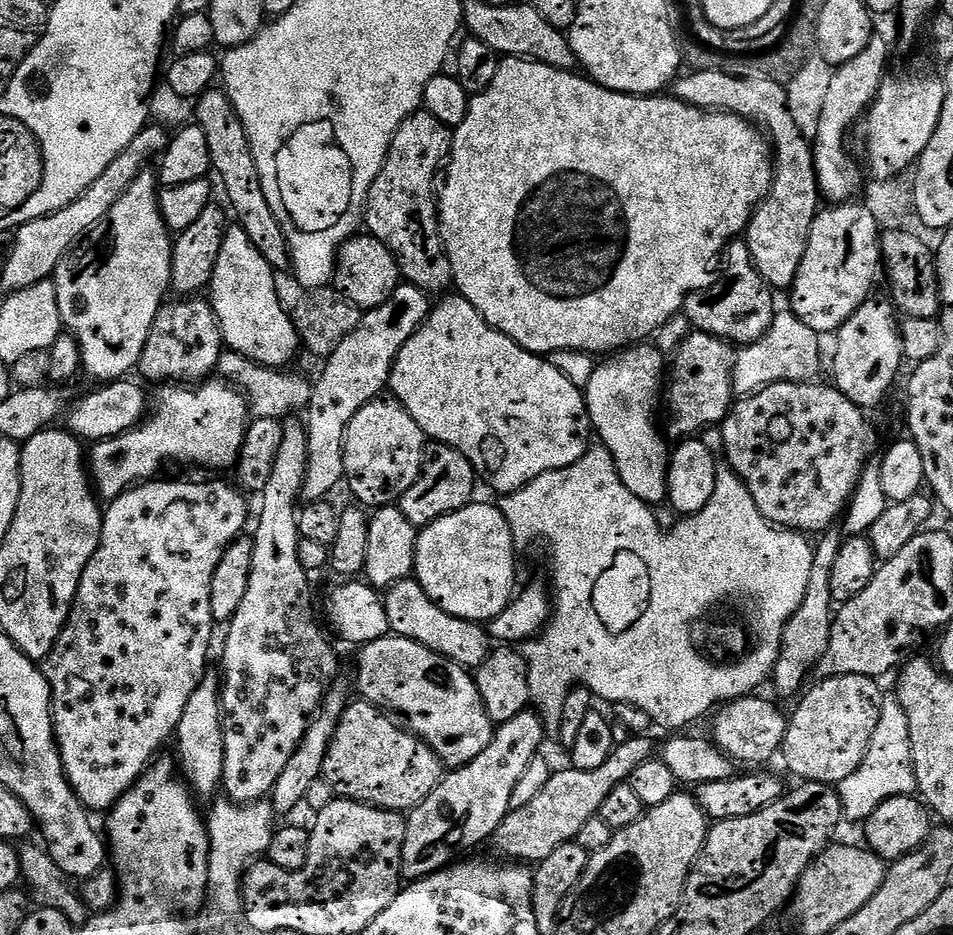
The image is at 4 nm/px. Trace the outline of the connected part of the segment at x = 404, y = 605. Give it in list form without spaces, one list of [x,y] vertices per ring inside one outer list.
[[[409,578],[392,585],[383,593],[386,615],[391,631],[397,636],[418,642],[439,656],[445,656],[463,668],[475,670],[480,667],[490,651],[490,637],[475,620],[463,620],[457,616],[446,614],[433,600],[415,578]]]

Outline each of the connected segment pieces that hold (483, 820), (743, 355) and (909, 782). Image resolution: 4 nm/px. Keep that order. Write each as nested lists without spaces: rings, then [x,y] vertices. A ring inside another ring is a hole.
[[[529,710],[518,714],[518,718],[510,718],[510,722],[499,725],[495,729],[490,746],[486,746],[486,750],[482,750],[482,754],[478,754],[478,758],[474,758],[474,762],[464,765],[463,768],[457,768],[449,771],[441,780],[440,785],[433,790],[428,797],[417,808],[411,809],[407,813],[407,826],[405,830],[405,844],[402,846],[401,870],[403,879],[411,882],[414,880],[422,880],[426,876],[433,876],[436,872],[441,872],[443,868],[449,867],[457,859],[459,852],[464,852],[467,848],[476,848],[480,843],[491,841],[492,836],[498,830],[498,826],[508,817],[510,811],[510,794],[514,794],[514,786],[518,786],[518,778],[522,778],[522,774],[526,774],[526,766],[530,766],[530,762],[541,751],[540,747],[546,744],[543,722],[535,711]]]
[[[791,310],[777,311],[774,322],[770,326],[770,330],[766,330],[764,337],[754,341],[753,344],[743,345],[737,351],[736,369],[732,371],[733,393],[737,397],[743,398],[761,392],[766,386],[778,382],[789,380],[795,384],[802,384],[815,381],[819,377],[816,375],[820,372],[820,340],[822,340],[821,333],[810,330],[810,326],[806,326],[806,322],[802,322]]]
[[[885,695],[882,702],[882,714],[878,718],[878,726],[874,729],[874,738],[870,738],[870,750],[866,750],[866,758],[862,758],[862,766],[850,774],[838,785],[843,819],[863,822],[890,798],[911,796],[917,791],[914,774],[914,754],[910,750],[910,721],[906,718],[906,710],[902,710],[895,695]]]

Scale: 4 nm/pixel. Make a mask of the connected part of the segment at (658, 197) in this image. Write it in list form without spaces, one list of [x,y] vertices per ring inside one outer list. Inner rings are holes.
[[[505,56],[498,66],[498,74],[494,74],[494,82],[486,86],[484,92],[475,93],[468,101],[468,113],[466,118],[453,131],[452,151],[448,154],[446,161],[446,171],[442,176],[442,183],[438,188],[438,211],[440,213],[440,236],[444,240],[444,249],[450,258],[452,267],[452,282],[455,291],[486,318],[490,326],[494,326],[502,334],[506,334],[514,342],[521,344],[526,351],[537,354],[551,354],[562,350],[574,350],[575,352],[587,352],[597,354],[611,354],[619,352],[622,348],[631,348],[633,344],[643,344],[649,338],[655,337],[660,331],[660,327],[670,318],[681,315],[684,299],[692,292],[697,292],[703,288],[710,288],[718,279],[718,272],[712,267],[716,264],[716,259],[725,255],[726,249],[733,240],[737,239],[747,229],[752,220],[752,215],[756,213],[756,208],[764,201],[764,197],[772,191],[772,178],[774,175],[774,153],[766,139],[765,133],[757,128],[751,120],[736,116],[733,112],[722,112],[719,110],[709,110],[706,108],[696,108],[688,104],[685,100],[677,100],[668,94],[657,94],[655,96],[629,96],[626,92],[615,92],[612,88],[603,88],[601,84],[589,78],[587,75],[579,74],[575,76],[575,71],[566,68],[555,68],[549,64],[543,64],[540,60],[530,60],[523,56]]]

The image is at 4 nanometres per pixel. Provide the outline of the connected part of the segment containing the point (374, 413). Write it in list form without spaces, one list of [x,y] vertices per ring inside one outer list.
[[[377,398],[371,400],[354,418],[350,418],[350,426],[344,439],[344,480],[346,488],[352,491],[352,500],[368,510],[386,508],[395,505],[418,482],[420,471],[424,469],[426,455],[426,437],[418,422],[404,409],[395,398]]]

